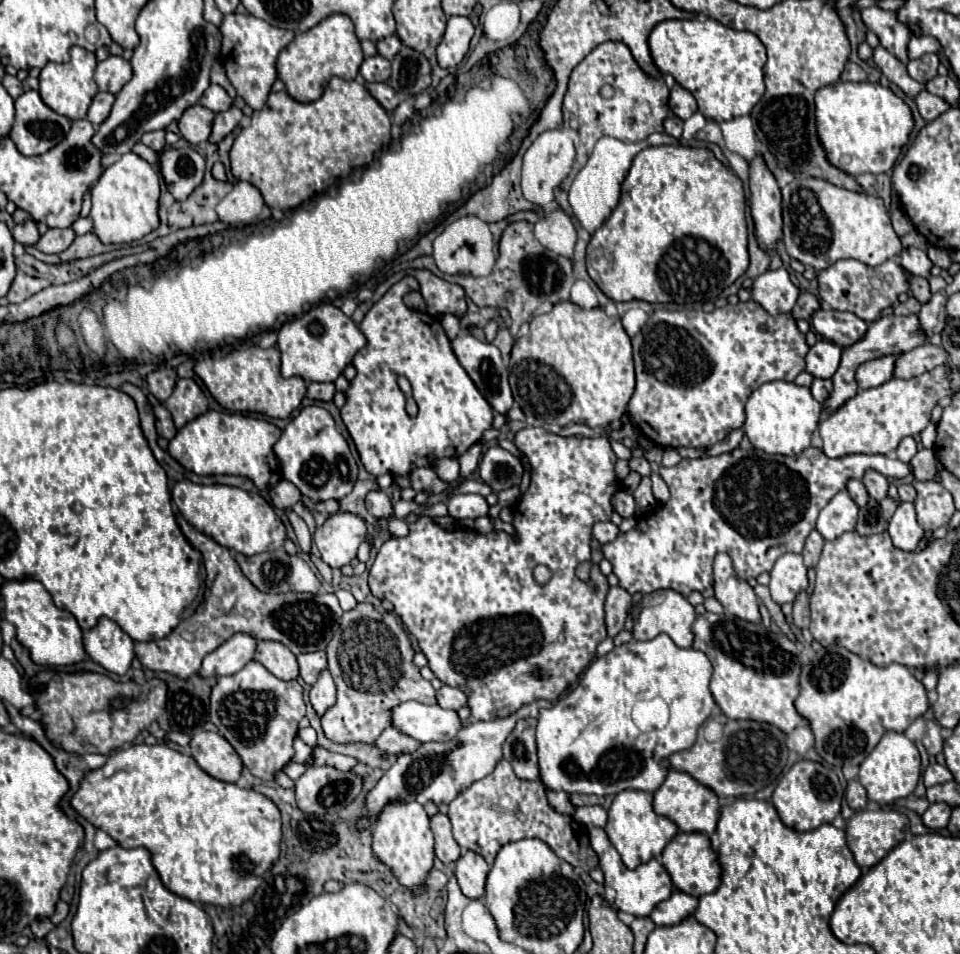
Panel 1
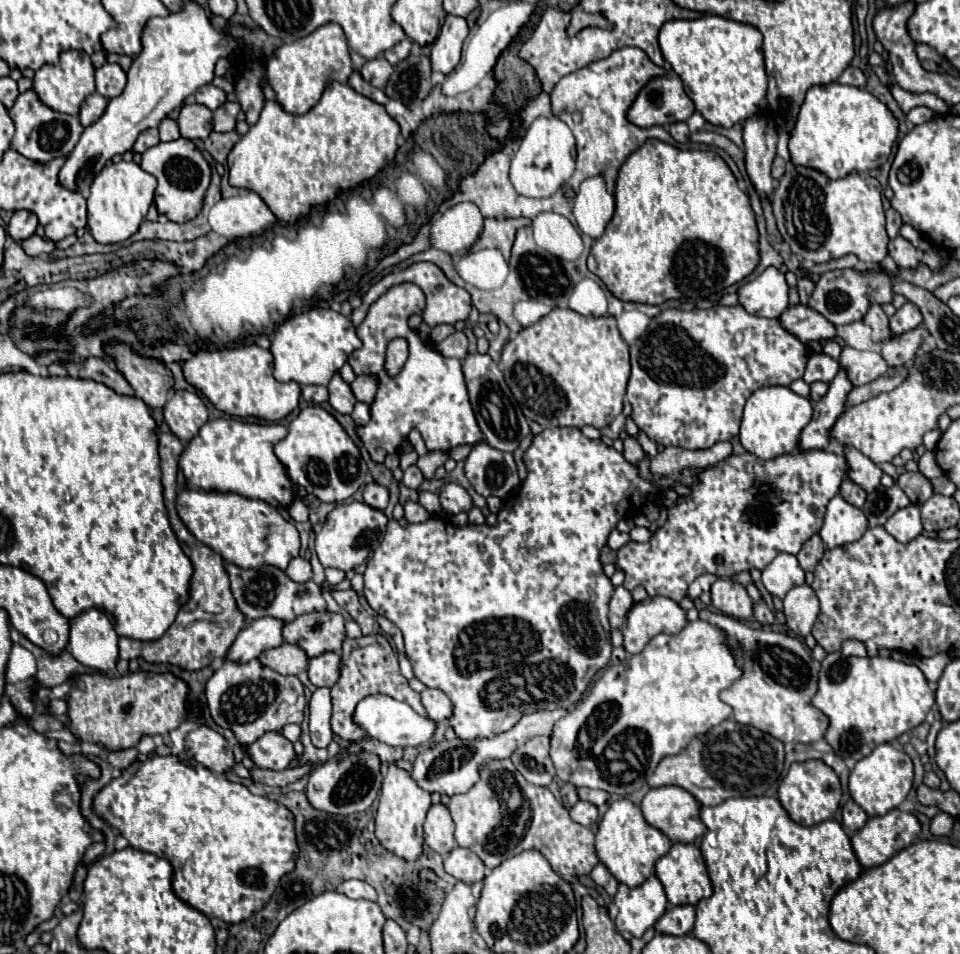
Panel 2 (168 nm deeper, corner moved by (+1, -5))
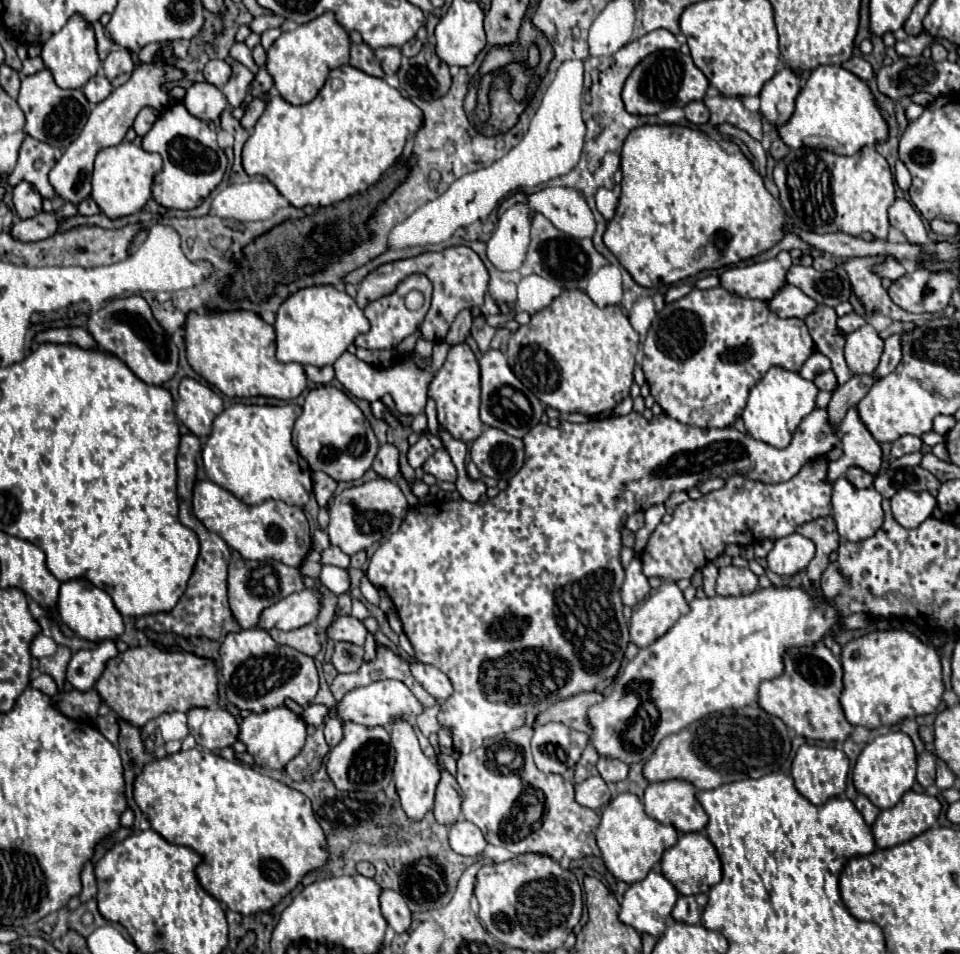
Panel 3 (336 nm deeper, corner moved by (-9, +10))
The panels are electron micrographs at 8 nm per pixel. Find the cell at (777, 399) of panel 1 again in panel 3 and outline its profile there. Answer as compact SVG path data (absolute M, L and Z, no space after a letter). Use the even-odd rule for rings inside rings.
M772 367L752 387L750 397L748 397L748 405L742 413L748 435L758 439L758 441L764 441L772 447L778 447L778 449L788 447L800 421L816 407L816 395L818 395L818 389L812 381L800 377L798 373L792 373L792 371L786 371L780 367Z

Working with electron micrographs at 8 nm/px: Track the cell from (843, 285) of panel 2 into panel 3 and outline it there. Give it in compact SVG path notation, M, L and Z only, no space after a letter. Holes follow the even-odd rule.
M792 265L788 269L786 281L798 289L802 289L808 297L816 299L820 305L836 307L844 303L852 295L852 285L848 279L840 277L836 271L816 271L814 267Z

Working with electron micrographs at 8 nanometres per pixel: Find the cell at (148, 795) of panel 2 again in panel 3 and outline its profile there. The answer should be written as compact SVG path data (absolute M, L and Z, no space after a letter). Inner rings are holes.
M198 749L178 751L144 765L134 781L134 801L158 835L170 843L190 847L202 857L202 863L196 867L202 889L230 911L242 915L274 907L308 871L328 861L324 833L312 813L308 797L254 767L228 761L212 751L202 751L202 755Z

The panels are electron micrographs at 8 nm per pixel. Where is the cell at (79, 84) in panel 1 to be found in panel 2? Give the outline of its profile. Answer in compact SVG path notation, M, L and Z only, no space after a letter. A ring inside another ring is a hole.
M78 50L62 52L58 64L44 64L40 70L36 70L34 92L40 96L40 100L44 104L50 104L50 108L54 108L56 112L66 112L66 114L76 116L80 110L80 104L86 100L86 96L96 92L94 66L90 62L90 56L86 52L78 52Z

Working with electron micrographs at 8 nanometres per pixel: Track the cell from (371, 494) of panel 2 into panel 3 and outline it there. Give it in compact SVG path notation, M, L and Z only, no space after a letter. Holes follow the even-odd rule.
M382 445L374 463L372 463L372 469L384 477L384 479L390 479L390 481L396 481L396 475L400 471L398 467L398 449L394 445Z

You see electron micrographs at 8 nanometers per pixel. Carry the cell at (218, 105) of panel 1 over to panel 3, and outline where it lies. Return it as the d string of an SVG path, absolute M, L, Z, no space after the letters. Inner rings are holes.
M212 59L212 61L208 61L208 65L204 67L204 77L206 77L206 81L208 83L212 83L212 85L216 85L218 89L222 89L226 83L228 83L228 79L230 79L230 65L228 63L224 63L224 61L220 61L220 59Z

